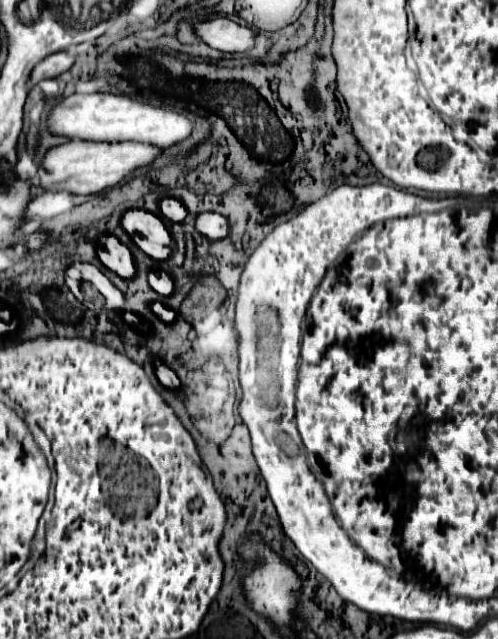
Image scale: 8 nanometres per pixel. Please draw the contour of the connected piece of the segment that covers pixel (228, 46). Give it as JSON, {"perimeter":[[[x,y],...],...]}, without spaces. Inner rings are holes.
{"perimeter":[[[226,17],[210,19],[210,21],[196,21],[192,23],[192,29],[198,39],[202,39],[212,49],[218,49],[224,53],[248,51],[254,45],[254,37],[256,37],[252,29],[242,27]]]}

